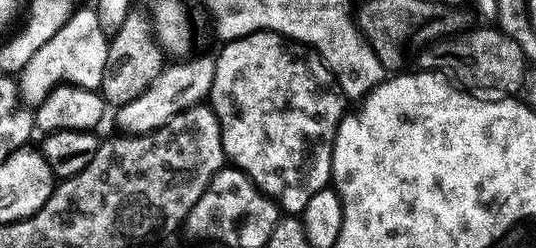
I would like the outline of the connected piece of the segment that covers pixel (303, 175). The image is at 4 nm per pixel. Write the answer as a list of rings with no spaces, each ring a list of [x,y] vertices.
[[[268,30],[235,38],[222,49],[215,58],[209,105],[219,121],[226,161],[250,176],[280,211],[291,216],[302,215],[309,199],[328,189],[331,182],[335,133],[345,113],[345,99],[335,85],[335,77],[310,46],[302,46]]]

